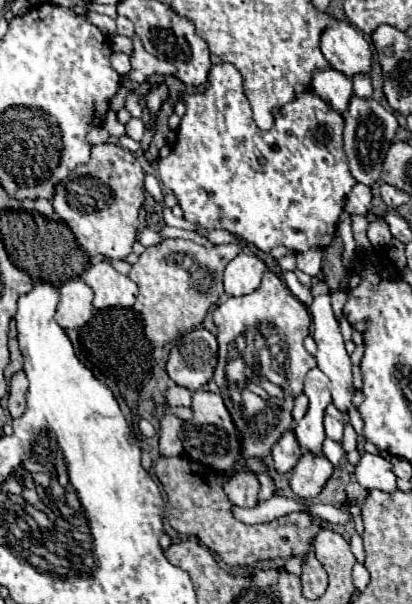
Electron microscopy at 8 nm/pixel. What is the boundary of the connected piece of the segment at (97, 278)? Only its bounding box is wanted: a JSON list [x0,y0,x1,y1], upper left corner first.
[84,263,136,307]

